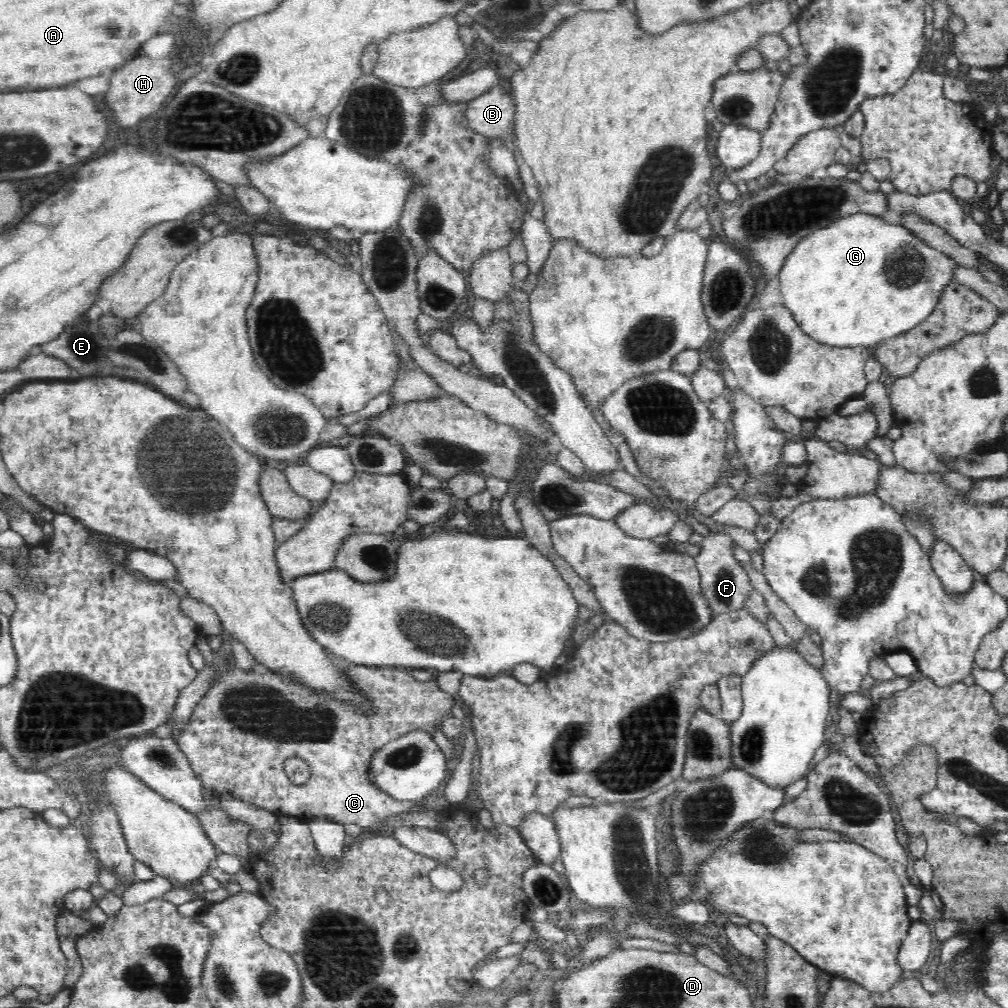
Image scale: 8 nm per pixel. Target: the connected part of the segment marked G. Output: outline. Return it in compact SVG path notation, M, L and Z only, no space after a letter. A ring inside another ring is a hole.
M869 213L854 214L835 220L826 228L815 230L810 236L802 239L801 242L802 244L798 243L785 258L784 266L782 266L782 270L777 276L780 283L780 294L784 299L783 304L791 311L802 332L822 344L838 348L864 346L873 349L883 340L892 339L912 330L914 327L920 326L934 312L934 308L942 298L942 292L955 280L955 273L961 268L961 265L957 264L957 261L950 257L948 253L940 252L932 245L926 244L924 240L914 236L910 229L904 228L901 224L890 224Z

